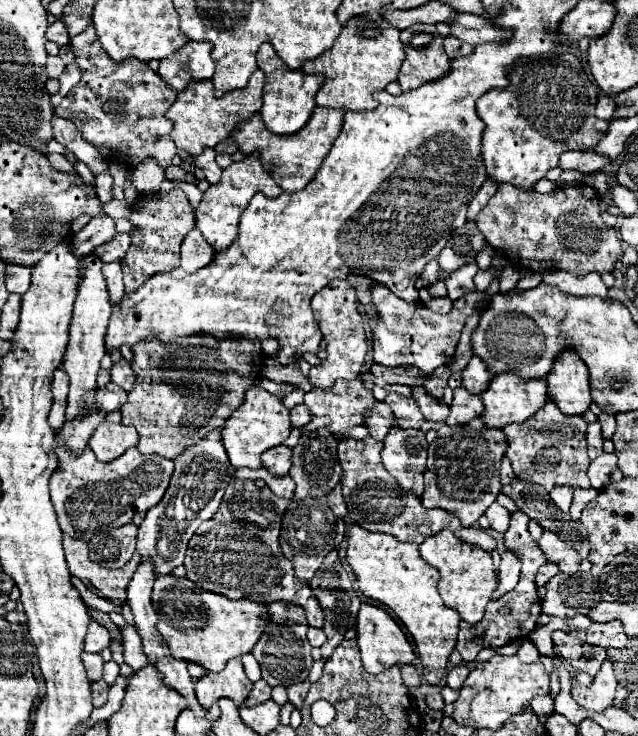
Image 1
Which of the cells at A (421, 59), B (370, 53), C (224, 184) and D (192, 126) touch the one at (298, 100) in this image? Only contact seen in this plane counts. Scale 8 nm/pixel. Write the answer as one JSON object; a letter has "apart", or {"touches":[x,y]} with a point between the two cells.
{"A":"apart","B":{"touches":[321,85]},"C":"apart","D":{"touches":[263,87]}}

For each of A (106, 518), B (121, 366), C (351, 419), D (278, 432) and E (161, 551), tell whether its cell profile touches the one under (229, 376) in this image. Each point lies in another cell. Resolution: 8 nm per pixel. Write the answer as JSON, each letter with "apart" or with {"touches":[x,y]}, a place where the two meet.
{"A":{"touches":[153,453]},"B":{"touches":[134,377]},"C":"apart","D":{"touches":[238,404]},"E":{"touches":[197,441]}}

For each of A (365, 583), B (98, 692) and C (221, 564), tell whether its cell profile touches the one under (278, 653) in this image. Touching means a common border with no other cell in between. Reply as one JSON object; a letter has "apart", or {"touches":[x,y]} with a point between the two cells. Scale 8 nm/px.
{"A":"apart","B":"apart","C":{"touches":[295,604]}}

